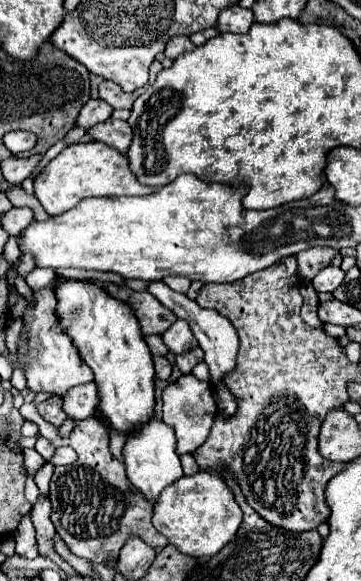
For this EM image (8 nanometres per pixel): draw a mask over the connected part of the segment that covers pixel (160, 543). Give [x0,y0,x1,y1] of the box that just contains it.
[39,417,169,565]

